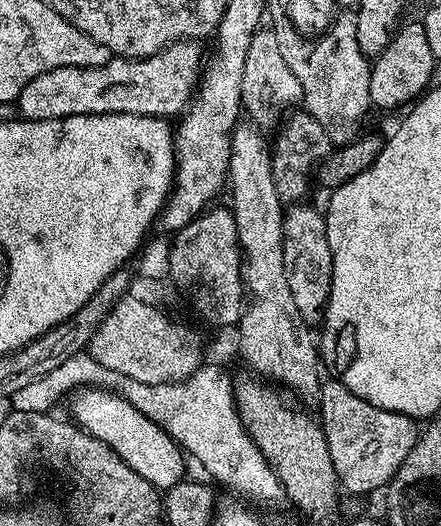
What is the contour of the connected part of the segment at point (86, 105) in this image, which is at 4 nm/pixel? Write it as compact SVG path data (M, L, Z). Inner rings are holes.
M178 40L170 46L166 46L158 54L147 56L141 60L110 58L104 64L99 64L97 68L58 66L58 70L46 70L46 74L38 74L38 78L30 78L30 82L26 82L26 86L22 86L18 101L19 115L26 120L49 120L50 118L85 116L86 114L179 117L187 108L189 100L195 93L196 85L200 82L202 71L200 46L195 40Z

